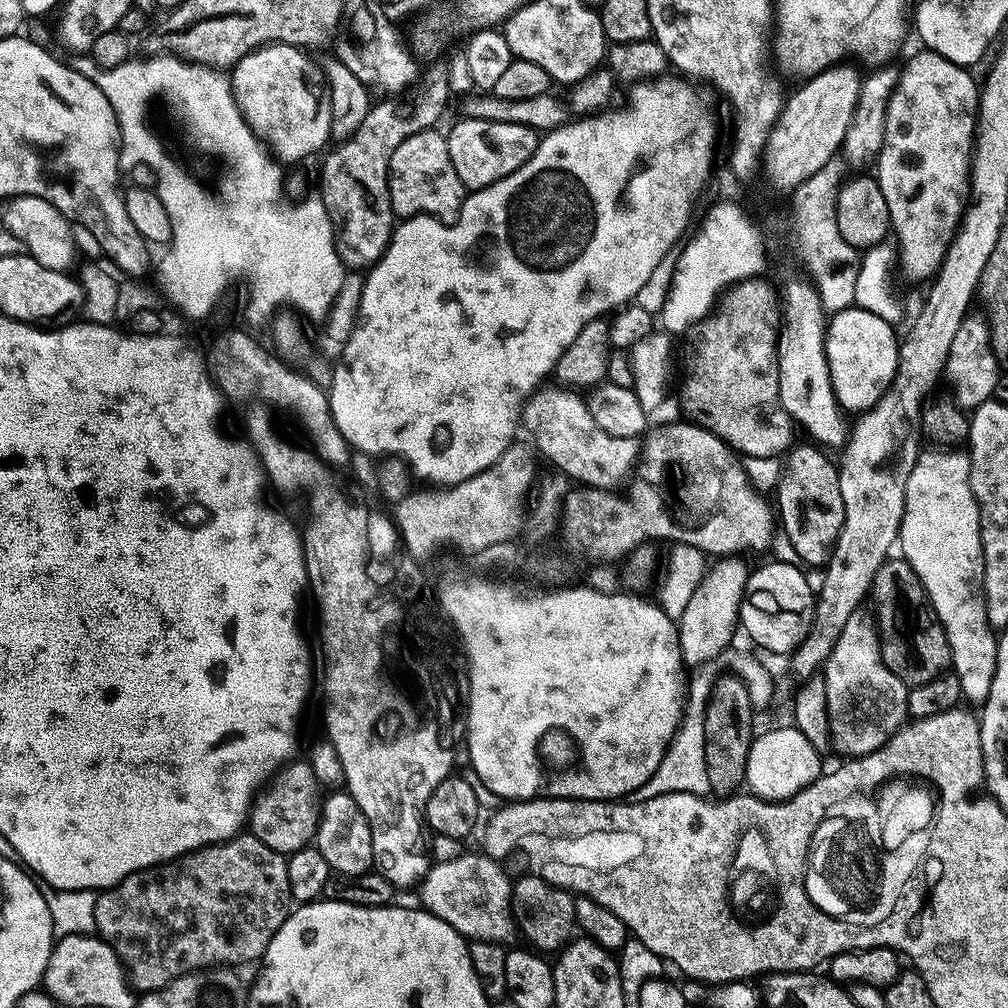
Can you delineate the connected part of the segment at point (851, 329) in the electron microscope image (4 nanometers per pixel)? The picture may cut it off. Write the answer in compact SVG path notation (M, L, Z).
M857 306L831 313L824 333L824 349L828 359L832 389L841 408L849 413L863 414L874 408L892 387L892 380L896 377L896 367L900 361L900 344L898 336L896 340L896 331L897 329L893 325L883 321L876 314Z

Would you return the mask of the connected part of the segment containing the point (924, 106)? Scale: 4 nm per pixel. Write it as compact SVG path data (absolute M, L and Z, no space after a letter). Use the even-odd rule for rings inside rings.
M919 51L909 58L908 65L903 65L888 103L884 145L880 155L875 157L874 175L890 210L894 240L896 236L900 243L899 263L904 263L905 270L912 276L931 277L944 261L970 196L972 149L978 119L978 80L968 73L971 71L965 65L950 62L937 52Z

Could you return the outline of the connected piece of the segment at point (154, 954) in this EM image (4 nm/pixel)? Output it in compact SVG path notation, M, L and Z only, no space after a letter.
M237 834L231 840L222 840L218 844L208 844L193 852L187 852L177 860L167 860L164 864L155 864L152 868L143 868L140 872L130 874L122 878L113 888L105 888L97 895L94 906L94 918L96 919L96 932L100 939L106 941L120 956L126 971L130 977L130 983L137 993L157 992L170 982L174 982L179 976L185 976L191 972L197 972L200 968L218 968L221 966L241 966L251 960L259 961L264 951L270 946L270 938L278 934L282 922L286 922L290 909L293 907L292 879L288 877L288 860L279 852L270 850L258 838L250 834Z

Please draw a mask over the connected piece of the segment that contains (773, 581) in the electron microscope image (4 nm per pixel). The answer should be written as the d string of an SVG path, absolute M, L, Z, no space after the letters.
M764 564L750 576L750 594L740 603L739 623L748 631L753 645L760 645L781 654L790 654L803 642L812 630L816 618L815 591L808 592L804 585L803 567L796 564Z

